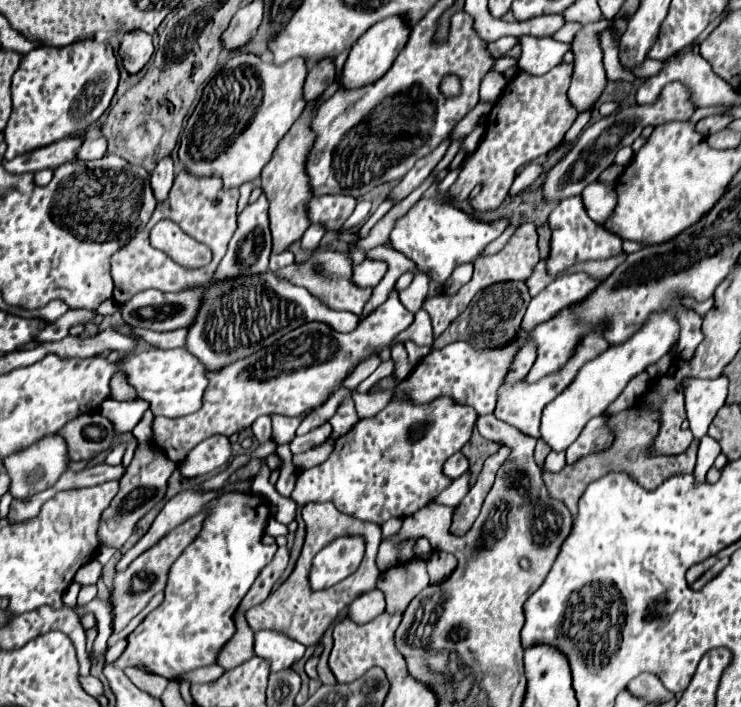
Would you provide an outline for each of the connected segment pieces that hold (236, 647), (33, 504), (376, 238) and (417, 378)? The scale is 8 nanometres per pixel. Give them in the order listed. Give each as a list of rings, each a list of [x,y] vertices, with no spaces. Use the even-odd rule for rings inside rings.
[[[237,610],[233,618],[235,618],[237,632],[221,649],[217,658],[217,664],[224,668],[225,671],[237,667],[254,656],[255,632],[249,628],[249,624],[245,620],[245,612]]]
[[[49,490],[41,492],[41,494],[35,494],[35,496],[29,496],[29,498],[13,498],[11,502],[11,508],[9,508],[9,514],[7,514],[7,520],[11,524],[17,524],[17,522],[25,522],[29,518],[35,518],[41,510],[41,506],[49,500]]]
[[[429,176],[427,180],[423,180],[423,184],[421,184],[419,188],[415,188],[415,190],[411,192],[411,196],[403,198],[397,206],[393,206],[391,212],[387,212],[387,214],[373,226],[373,230],[369,232],[369,236],[365,236],[363,240],[357,242],[357,248],[351,250],[351,254],[353,254],[353,264],[363,262],[363,260],[365,260],[365,254],[367,254],[371,248],[381,246],[381,244],[387,242],[389,232],[391,232],[395,220],[397,220],[399,216],[403,216],[403,214],[405,214],[405,212],[407,212],[407,210],[409,210],[425,192],[427,192],[427,188],[429,188],[433,182],[435,182],[435,176]]]
[[[519,332],[515,344],[507,344],[507,348],[495,348],[495,350],[475,350],[467,342],[455,342],[441,350],[433,350],[427,358],[423,358],[413,374],[403,380],[395,388],[395,396],[407,396],[415,404],[429,404],[437,396],[451,396],[453,400],[473,406],[477,414],[493,414],[497,404],[497,388],[503,382],[503,376],[507,374],[507,368],[511,364],[511,358],[515,356],[515,348],[519,346],[519,340],[523,340],[523,332]]]

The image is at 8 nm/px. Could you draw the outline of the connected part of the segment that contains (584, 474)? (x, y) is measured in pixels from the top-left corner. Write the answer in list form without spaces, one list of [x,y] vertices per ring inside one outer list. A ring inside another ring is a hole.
[[[635,406],[635,408],[623,410],[615,416],[611,416],[609,426],[613,426],[613,430],[615,430],[615,442],[607,452],[601,452],[595,456],[585,456],[583,460],[579,460],[571,466],[565,466],[557,474],[543,470],[543,480],[545,480],[545,486],[551,494],[551,498],[565,502],[565,506],[571,510],[573,516],[577,512],[577,500],[585,492],[587,484],[591,484],[591,480],[597,480],[599,476],[605,476],[607,472],[615,472],[615,470],[627,472],[643,488],[651,490],[651,488],[657,488],[667,476],[687,474],[687,472],[693,472],[693,468],[695,468],[699,446],[698,439],[694,439],[693,444],[687,448],[687,452],[683,452],[679,456],[649,456],[649,448],[653,444],[653,438],[659,432],[659,412],[653,408],[637,408]]]

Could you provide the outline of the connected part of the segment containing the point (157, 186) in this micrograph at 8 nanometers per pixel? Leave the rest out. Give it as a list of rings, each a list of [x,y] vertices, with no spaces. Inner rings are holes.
[[[161,158],[155,166],[155,170],[151,172],[151,188],[157,200],[165,200],[167,192],[171,190],[171,184],[175,180],[175,172],[173,172],[173,160]]]

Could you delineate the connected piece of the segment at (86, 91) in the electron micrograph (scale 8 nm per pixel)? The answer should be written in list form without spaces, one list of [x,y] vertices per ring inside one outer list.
[[[97,40],[63,48],[47,46],[25,54],[11,84],[13,112],[3,132],[7,142],[5,158],[13,160],[15,156],[83,132],[109,108],[117,82],[117,56],[109,44],[99,44]]]

